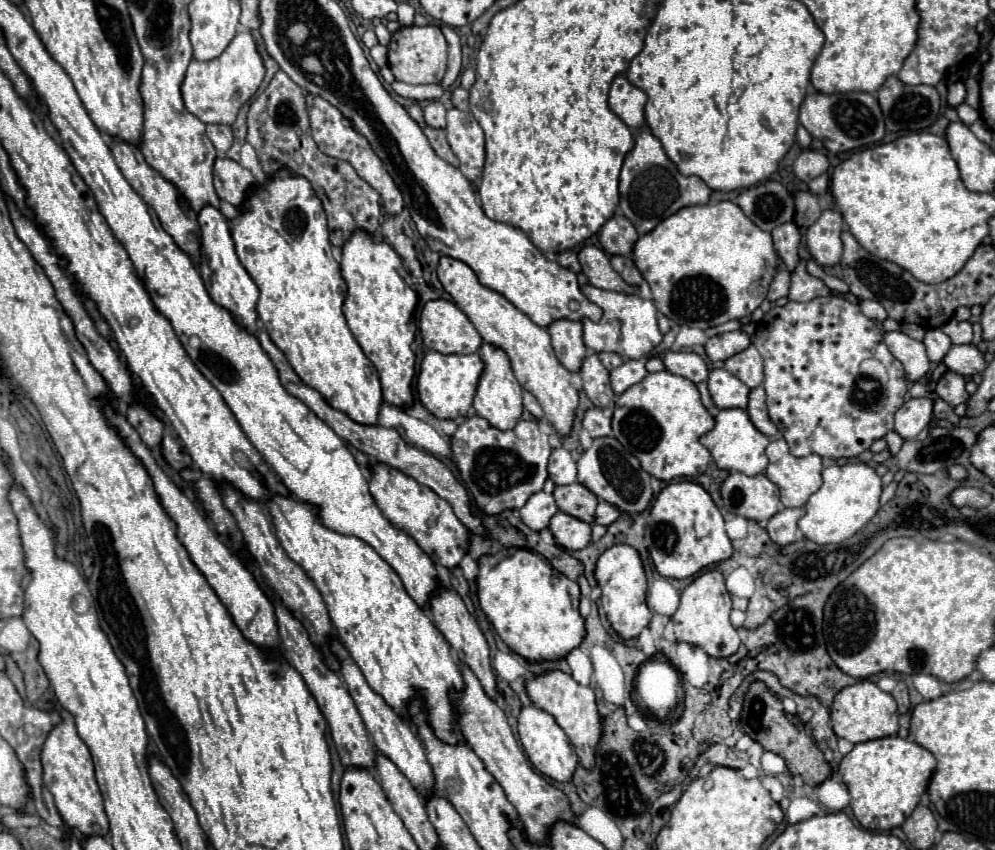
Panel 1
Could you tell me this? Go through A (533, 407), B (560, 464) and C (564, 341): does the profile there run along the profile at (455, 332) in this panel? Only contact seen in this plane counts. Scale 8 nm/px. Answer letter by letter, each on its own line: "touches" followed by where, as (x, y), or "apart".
A: apart
B: apart
C: apart

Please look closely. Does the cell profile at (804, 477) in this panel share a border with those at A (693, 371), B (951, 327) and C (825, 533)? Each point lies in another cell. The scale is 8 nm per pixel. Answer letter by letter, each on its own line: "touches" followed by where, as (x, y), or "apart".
A: apart
B: apart
C: touches (817, 488)

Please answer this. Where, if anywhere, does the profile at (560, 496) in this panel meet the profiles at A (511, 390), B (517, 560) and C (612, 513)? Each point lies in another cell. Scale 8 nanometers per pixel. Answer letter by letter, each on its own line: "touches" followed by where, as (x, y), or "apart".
A: apart
B: apart
C: touches (595, 510)

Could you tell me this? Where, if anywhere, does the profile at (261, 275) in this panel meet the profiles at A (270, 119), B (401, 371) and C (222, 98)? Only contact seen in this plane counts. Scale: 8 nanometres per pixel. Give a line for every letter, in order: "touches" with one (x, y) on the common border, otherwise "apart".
A: touches (315, 193)
B: touches (353, 334)
C: apart

